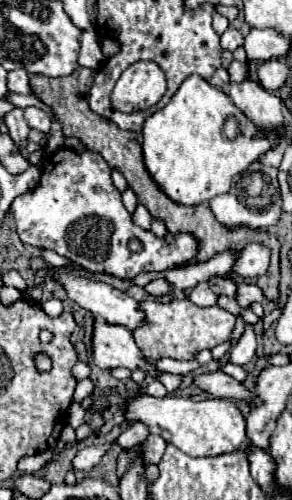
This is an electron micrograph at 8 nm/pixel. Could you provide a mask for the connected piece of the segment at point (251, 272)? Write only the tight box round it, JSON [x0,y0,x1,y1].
[234,244,270,276]

